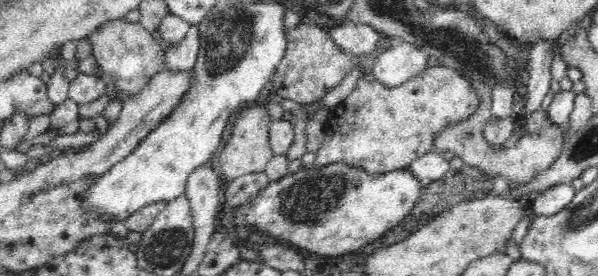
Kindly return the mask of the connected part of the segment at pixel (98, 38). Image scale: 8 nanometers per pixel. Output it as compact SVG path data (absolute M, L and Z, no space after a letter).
M110 19L109 22L102 23L92 35L88 35L86 40L90 44L91 53L93 53L97 64L102 72L111 78L116 89L124 93L126 96L138 93L150 79L158 72L165 70L164 68L164 49L163 45L138 21L130 23L123 19Z

